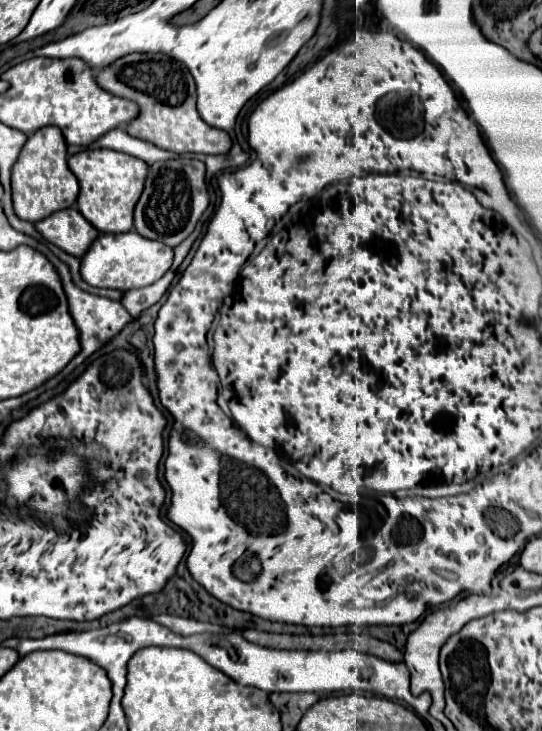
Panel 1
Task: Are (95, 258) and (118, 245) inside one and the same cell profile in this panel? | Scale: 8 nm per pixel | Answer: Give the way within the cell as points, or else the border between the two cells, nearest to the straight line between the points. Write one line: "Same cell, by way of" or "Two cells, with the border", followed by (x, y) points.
Same cell, by way of (102, 255)

